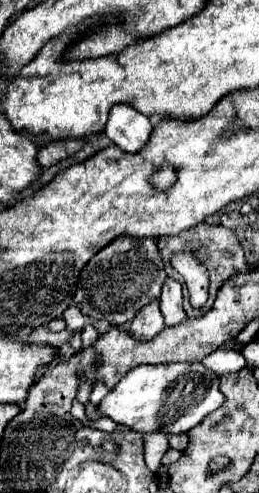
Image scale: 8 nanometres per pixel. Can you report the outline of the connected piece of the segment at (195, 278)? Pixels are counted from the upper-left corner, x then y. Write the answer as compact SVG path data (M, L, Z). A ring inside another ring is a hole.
M191 251L175 253L171 257L171 265L183 275L191 305L204 305L208 299L209 269Z

